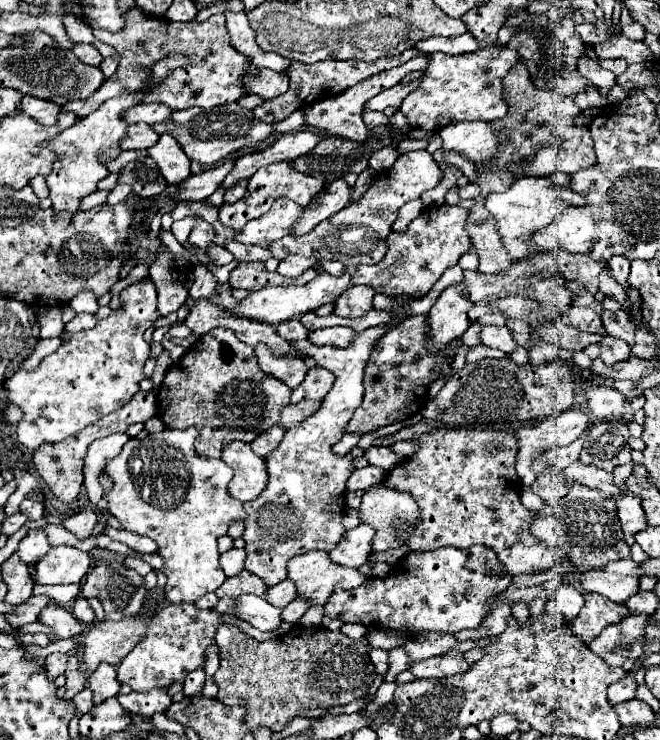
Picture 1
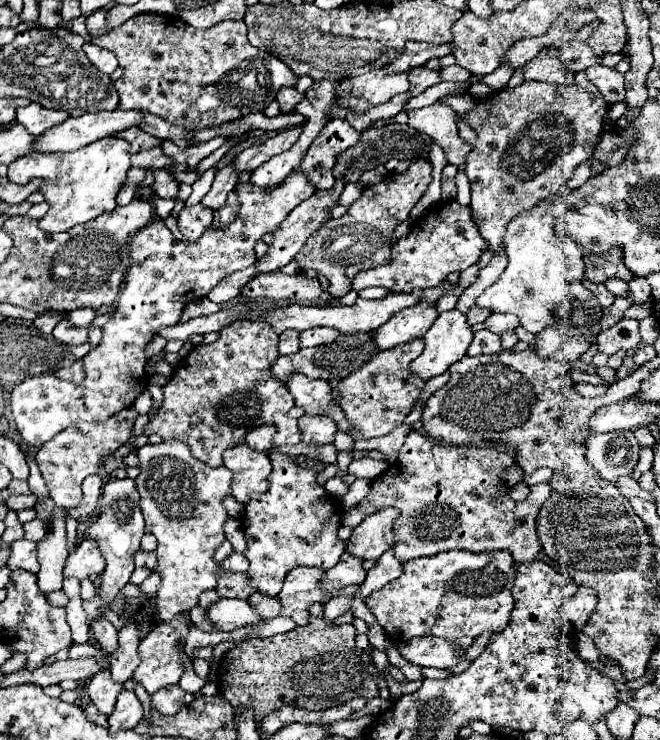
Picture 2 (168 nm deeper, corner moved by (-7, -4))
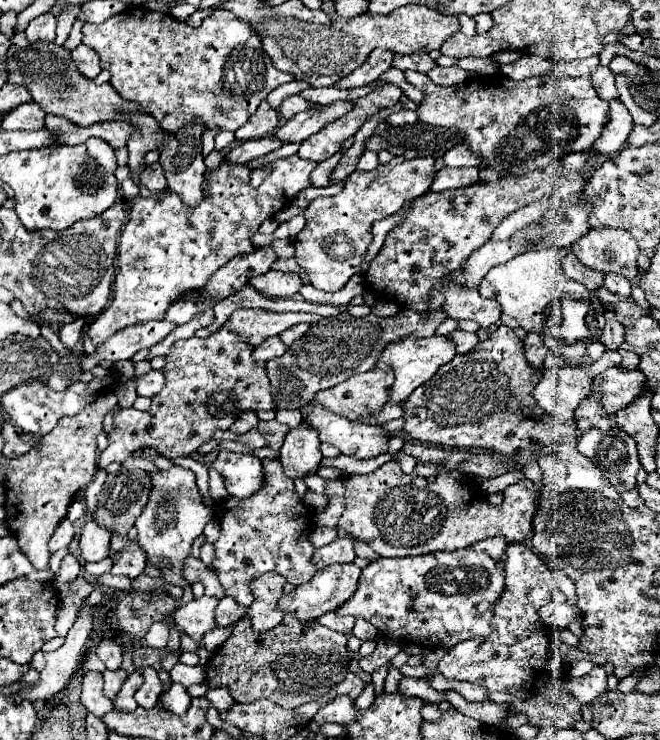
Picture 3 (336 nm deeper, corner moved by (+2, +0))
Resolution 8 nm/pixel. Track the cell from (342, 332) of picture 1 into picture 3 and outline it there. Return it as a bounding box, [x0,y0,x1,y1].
[279,323,311,347]

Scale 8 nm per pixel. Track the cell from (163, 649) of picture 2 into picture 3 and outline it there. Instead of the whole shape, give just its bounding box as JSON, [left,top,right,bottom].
[135,665,163,709]

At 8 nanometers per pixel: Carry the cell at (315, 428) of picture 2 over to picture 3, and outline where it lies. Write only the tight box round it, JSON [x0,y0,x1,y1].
[279,421,323,479]

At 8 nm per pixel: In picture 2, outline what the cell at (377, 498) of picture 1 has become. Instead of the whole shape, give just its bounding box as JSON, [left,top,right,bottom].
[346,509,396,559]

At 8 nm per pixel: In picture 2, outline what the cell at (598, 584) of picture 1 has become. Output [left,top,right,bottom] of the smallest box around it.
[560,587,596,627]

